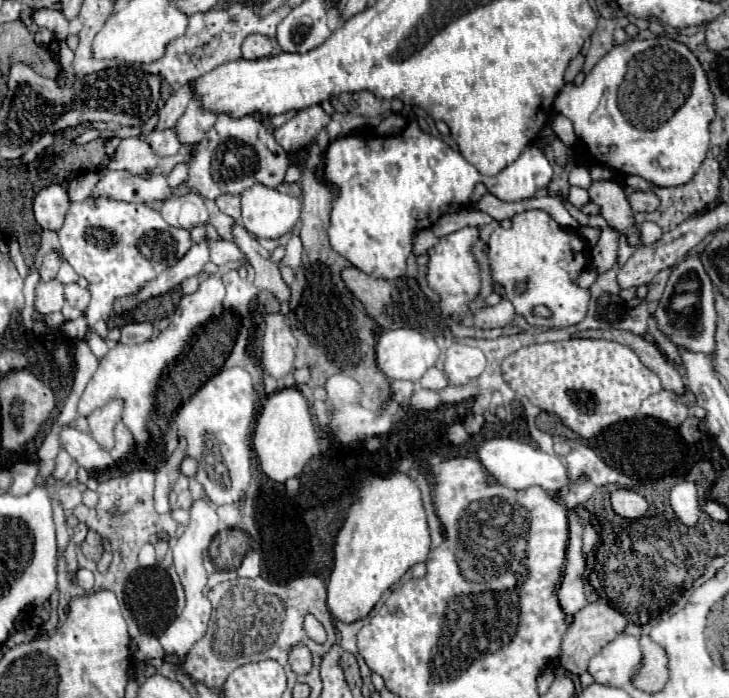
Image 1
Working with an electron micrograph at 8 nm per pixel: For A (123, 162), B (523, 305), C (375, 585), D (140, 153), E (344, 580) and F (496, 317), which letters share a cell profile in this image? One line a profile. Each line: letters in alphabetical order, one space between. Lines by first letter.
A D
B
C E
F

